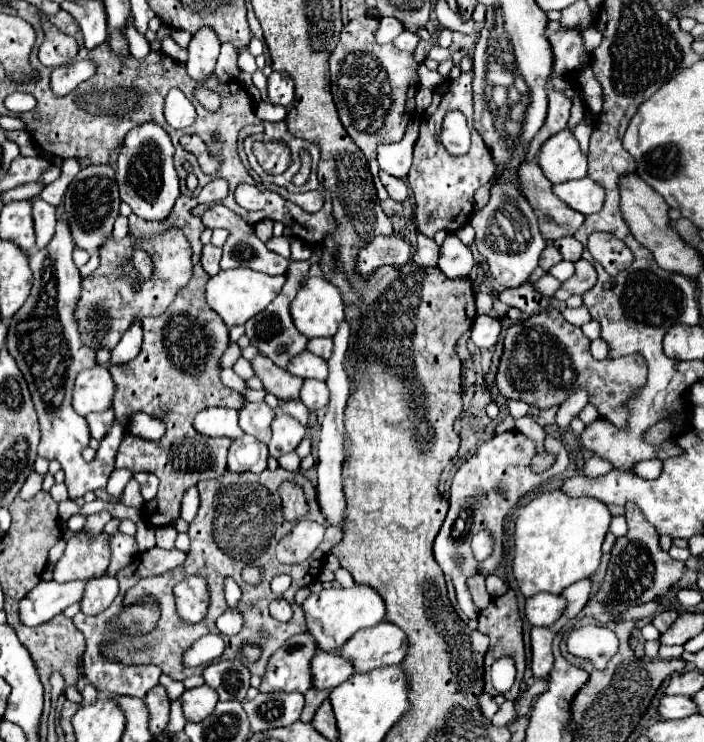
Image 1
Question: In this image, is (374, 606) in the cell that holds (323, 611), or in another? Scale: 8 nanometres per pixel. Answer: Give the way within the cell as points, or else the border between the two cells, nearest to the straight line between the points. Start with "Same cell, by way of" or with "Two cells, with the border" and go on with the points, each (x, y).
Same cell, by way of (348, 608)

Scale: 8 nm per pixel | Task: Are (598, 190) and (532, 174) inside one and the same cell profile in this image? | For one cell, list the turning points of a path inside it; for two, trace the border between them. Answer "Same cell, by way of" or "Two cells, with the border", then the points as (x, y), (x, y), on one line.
Two cells, with the border (553, 184), (553, 192), (565, 204), (568, 204), (569, 208), (575, 209), (577, 212), (583, 213), (585, 216)

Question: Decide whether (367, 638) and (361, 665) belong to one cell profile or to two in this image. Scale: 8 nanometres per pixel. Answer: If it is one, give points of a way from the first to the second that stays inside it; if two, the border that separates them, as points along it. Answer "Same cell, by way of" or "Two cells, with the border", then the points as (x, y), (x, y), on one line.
Same cell, by way of (372, 646)

